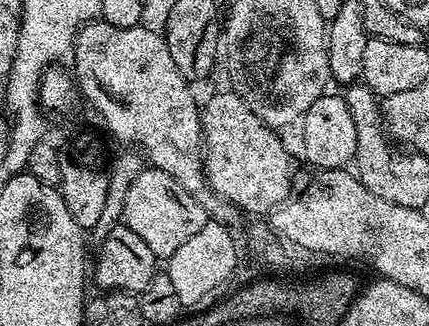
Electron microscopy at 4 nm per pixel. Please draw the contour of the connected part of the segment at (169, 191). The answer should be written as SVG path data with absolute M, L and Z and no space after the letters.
M143 168L125 195L121 222L141 236L141 241L148 246L149 252L155 254L156 259L166 260L177 252L177 248L181 248L181 244L185 244L185 240L190 240L199 229L205 228L208 220L205 207L189 196L189 192L185 192L173 176L154 168Z

